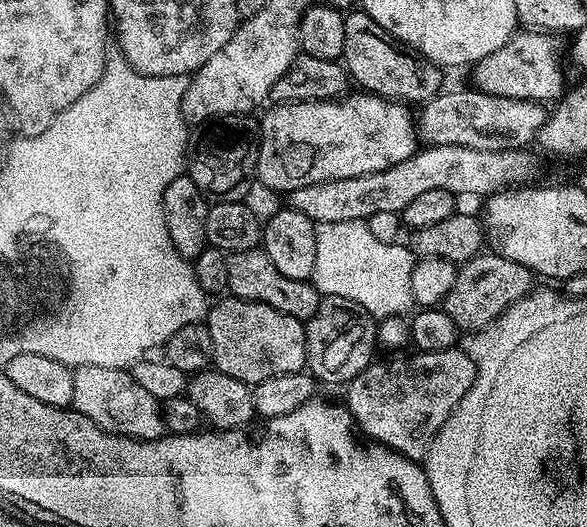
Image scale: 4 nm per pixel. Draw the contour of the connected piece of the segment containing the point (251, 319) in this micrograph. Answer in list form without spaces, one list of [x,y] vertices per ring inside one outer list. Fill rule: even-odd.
[[[223,297],[210,308],[205,316],[205,326],[211,342],[210,362],[214,370],[229,377],[237,377],[242,383],[254,385],[269,377],[281,377],[285,373],[297,373],[307,367],[307,328],[304,320],[289,317],[273,305],[257,301],[245,301],[234,297]]]

